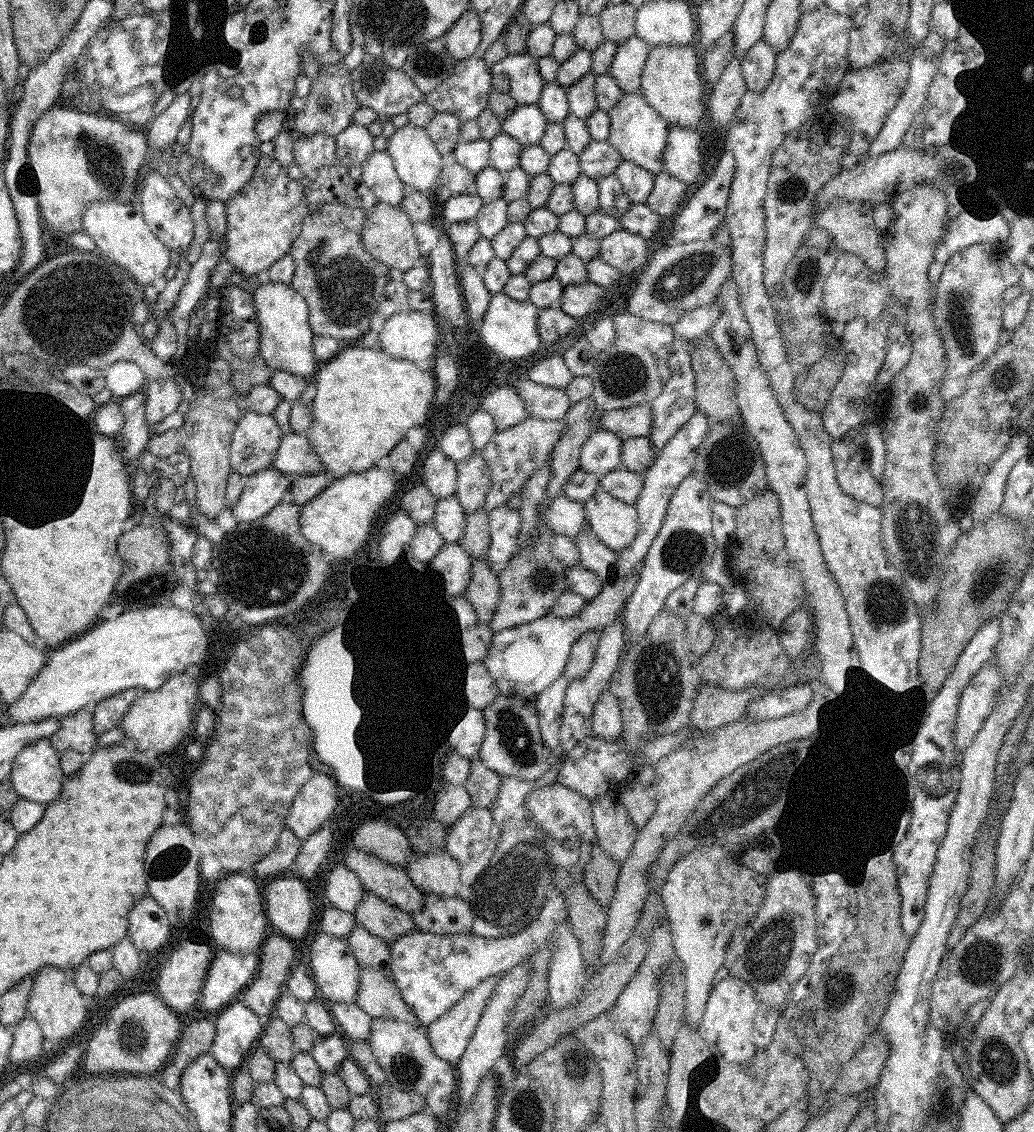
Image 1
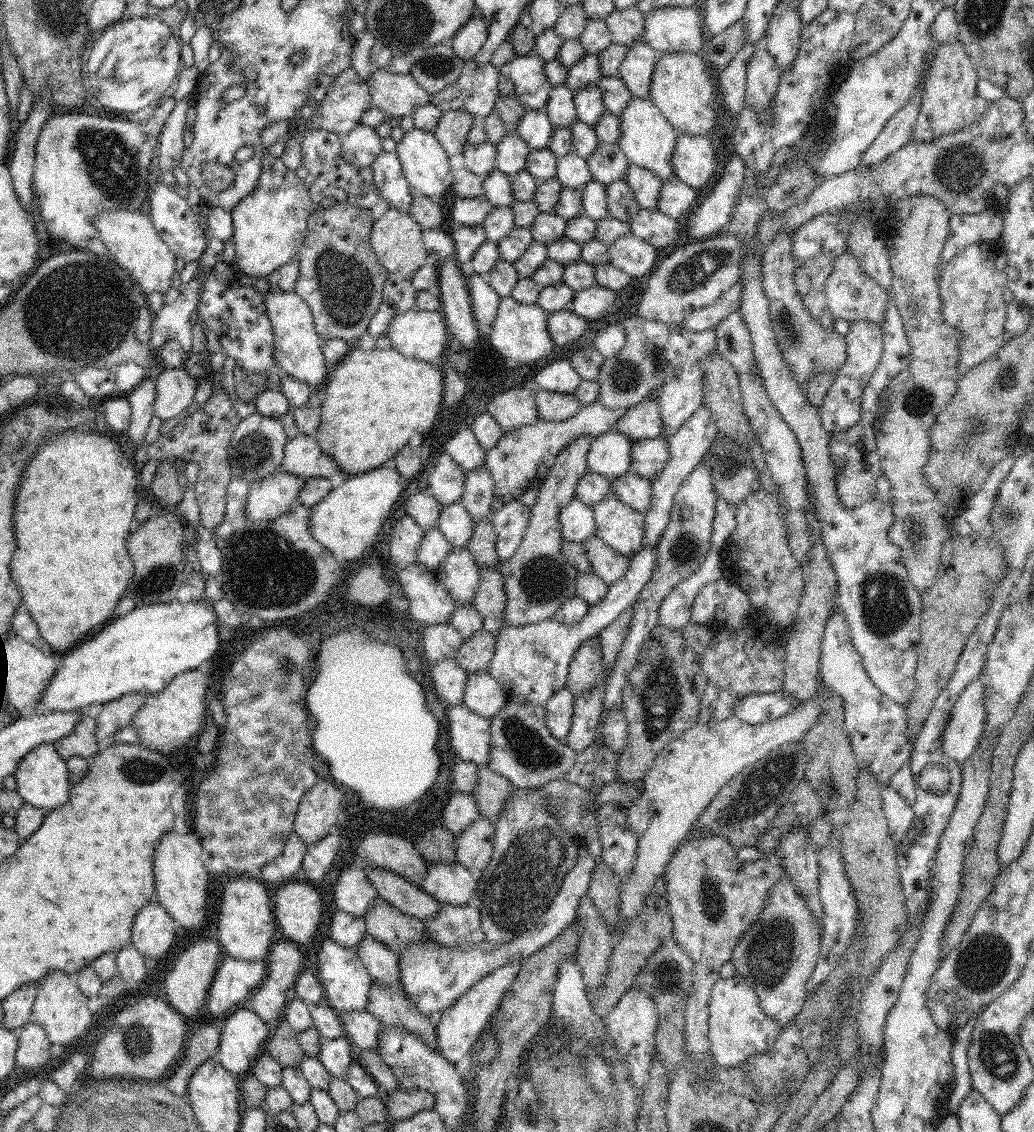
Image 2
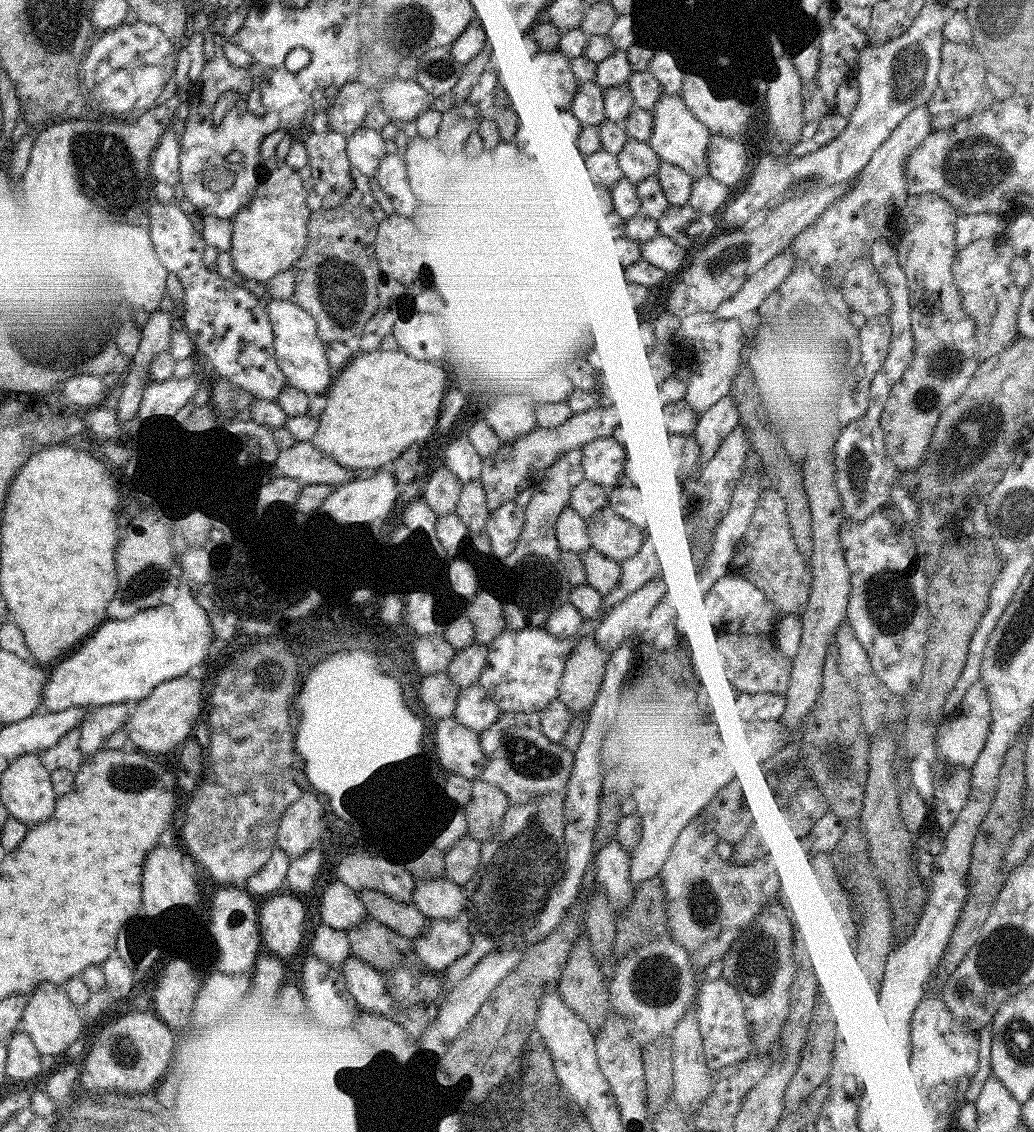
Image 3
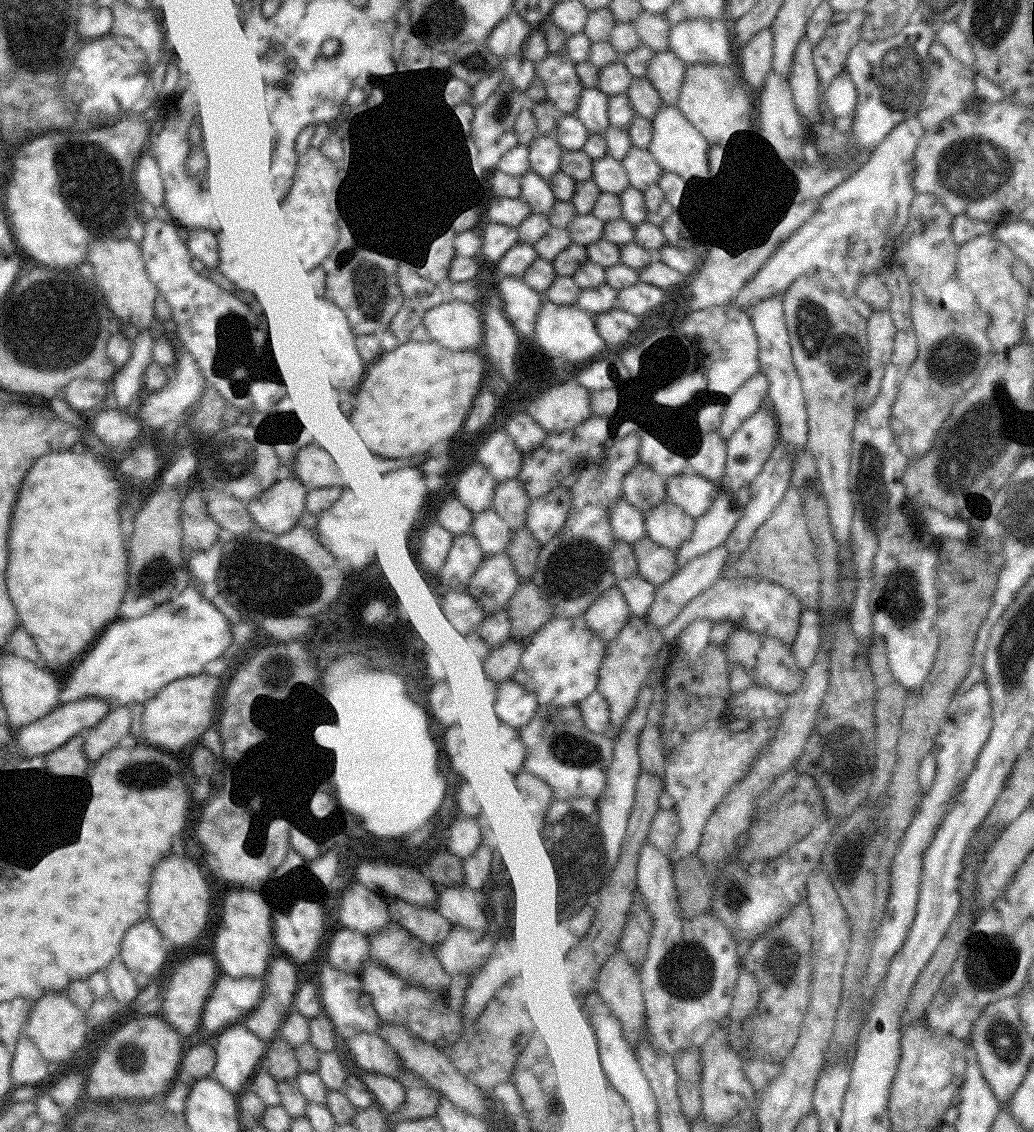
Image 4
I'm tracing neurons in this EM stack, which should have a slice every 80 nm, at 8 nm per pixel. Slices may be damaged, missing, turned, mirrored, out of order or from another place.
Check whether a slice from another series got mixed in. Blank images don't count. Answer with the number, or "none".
none

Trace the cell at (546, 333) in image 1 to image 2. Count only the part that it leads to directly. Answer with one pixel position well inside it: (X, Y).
(566, 327)

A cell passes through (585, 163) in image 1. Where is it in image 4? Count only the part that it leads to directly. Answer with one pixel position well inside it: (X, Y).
(643, 169)

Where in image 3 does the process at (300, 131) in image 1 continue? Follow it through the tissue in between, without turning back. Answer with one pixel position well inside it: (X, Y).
(347, 114)

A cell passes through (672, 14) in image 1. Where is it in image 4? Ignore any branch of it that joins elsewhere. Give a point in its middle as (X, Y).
(694, 40)

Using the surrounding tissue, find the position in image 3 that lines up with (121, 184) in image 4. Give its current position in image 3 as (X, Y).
(142, 176)

